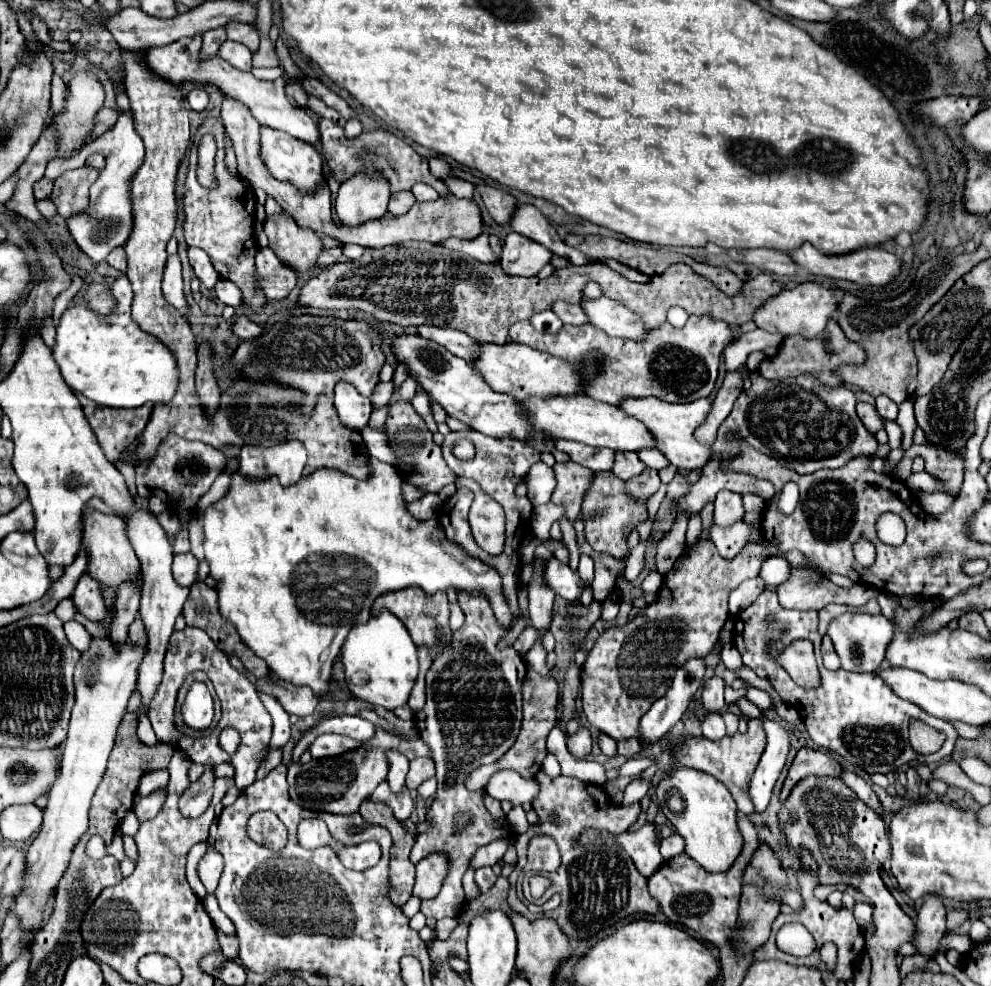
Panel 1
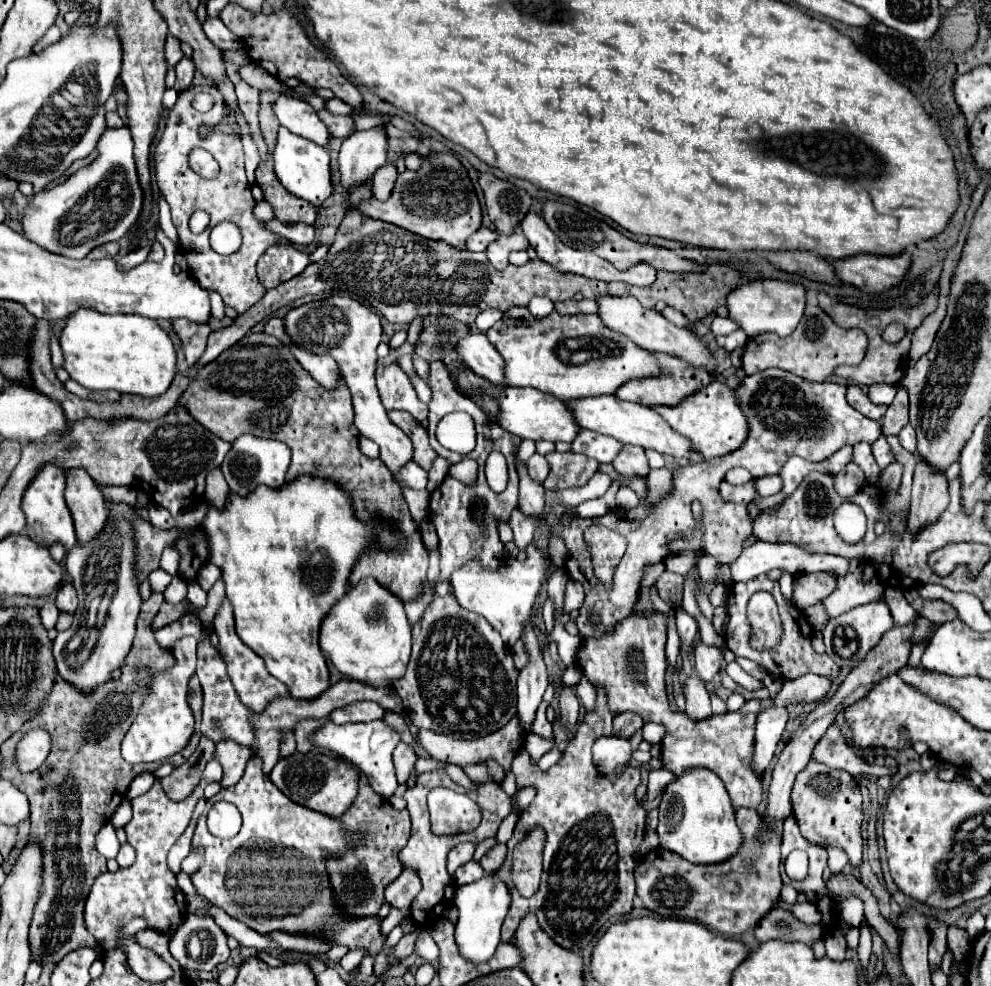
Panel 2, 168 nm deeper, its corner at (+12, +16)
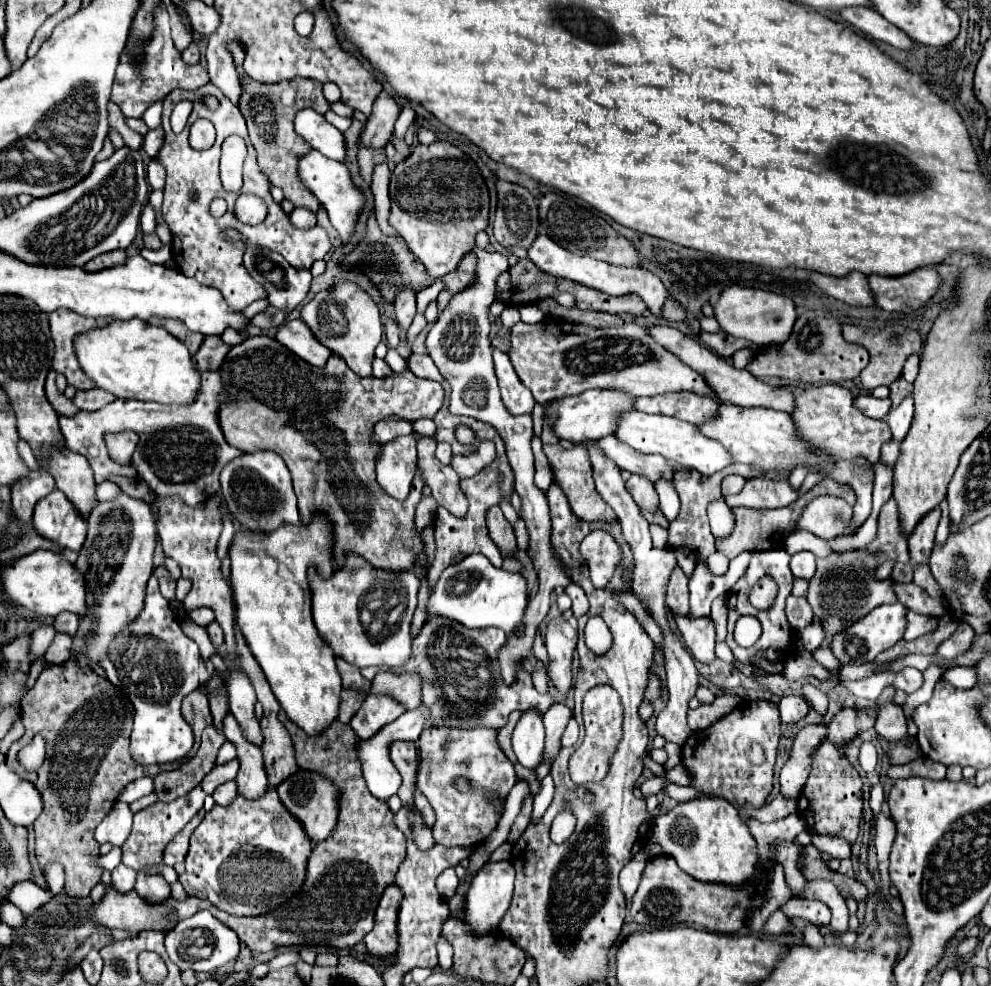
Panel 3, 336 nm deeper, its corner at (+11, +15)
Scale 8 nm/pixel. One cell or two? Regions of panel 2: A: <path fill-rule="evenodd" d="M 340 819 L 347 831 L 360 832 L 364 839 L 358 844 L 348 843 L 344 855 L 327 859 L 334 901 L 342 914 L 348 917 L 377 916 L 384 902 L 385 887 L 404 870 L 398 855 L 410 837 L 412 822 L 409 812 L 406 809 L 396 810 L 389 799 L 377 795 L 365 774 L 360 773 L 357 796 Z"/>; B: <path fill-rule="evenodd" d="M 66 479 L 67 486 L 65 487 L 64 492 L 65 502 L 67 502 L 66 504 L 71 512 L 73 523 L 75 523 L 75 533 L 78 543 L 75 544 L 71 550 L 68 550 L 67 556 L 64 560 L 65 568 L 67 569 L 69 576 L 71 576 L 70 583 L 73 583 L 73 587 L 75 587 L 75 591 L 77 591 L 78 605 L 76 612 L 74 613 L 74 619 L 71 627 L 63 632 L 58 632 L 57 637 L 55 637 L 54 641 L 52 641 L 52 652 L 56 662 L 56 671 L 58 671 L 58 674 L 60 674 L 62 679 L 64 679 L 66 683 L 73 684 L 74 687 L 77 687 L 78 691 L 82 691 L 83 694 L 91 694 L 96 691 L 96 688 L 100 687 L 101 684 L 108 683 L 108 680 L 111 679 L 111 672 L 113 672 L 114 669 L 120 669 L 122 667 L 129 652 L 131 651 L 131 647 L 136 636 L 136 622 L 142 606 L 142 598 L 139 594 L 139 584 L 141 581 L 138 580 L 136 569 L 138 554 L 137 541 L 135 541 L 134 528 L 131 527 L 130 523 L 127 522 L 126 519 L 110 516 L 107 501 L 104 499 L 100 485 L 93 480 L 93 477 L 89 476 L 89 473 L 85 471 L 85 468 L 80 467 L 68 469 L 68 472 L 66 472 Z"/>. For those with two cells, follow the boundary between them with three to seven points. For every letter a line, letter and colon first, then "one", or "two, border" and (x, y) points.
A: one
B: two, border (109, 514), (105, 524), (95, 537), (84, 542), (78, 542)

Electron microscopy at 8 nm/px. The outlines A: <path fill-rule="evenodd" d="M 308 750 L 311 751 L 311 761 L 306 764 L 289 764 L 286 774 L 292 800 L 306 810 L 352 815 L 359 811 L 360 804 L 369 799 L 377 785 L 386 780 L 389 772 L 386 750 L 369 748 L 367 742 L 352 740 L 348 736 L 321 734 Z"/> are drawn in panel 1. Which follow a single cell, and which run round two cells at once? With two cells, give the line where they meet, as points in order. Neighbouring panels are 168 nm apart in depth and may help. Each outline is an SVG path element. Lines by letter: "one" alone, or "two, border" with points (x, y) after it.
A: two, border (362, 741), (359, 747), (355, 747), (352, 750), (312, 759)

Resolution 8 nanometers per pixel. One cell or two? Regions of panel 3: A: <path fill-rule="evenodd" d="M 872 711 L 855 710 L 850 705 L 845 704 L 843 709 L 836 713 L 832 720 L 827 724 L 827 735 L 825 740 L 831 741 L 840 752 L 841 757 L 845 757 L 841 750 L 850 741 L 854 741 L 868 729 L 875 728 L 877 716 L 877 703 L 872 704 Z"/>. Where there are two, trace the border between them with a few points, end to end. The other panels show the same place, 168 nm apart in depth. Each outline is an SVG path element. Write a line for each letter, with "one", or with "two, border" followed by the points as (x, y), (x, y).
A: one

